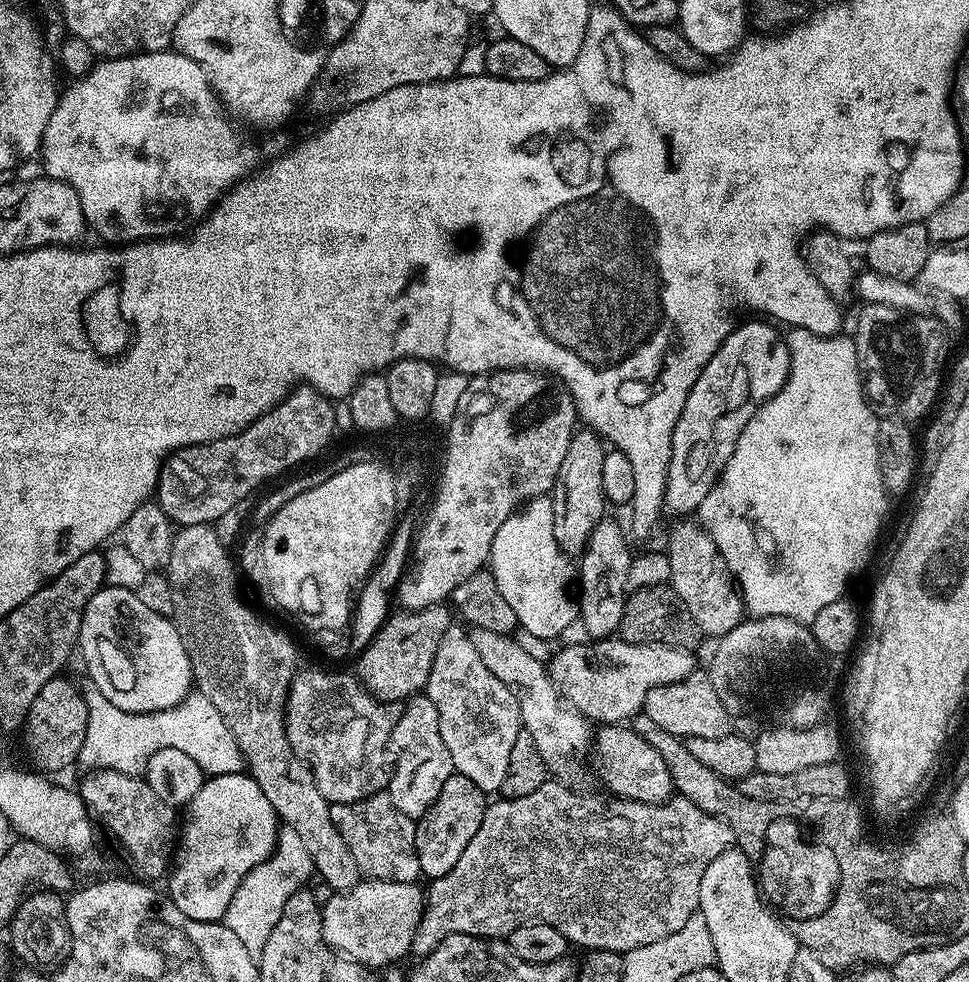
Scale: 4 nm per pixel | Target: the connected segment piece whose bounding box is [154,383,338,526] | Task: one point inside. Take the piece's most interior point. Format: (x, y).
(197, 485)

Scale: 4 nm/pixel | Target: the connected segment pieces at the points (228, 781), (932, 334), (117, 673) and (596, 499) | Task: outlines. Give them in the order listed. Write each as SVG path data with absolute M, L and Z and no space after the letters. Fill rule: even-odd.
M228 772L205 779L202 788L194 794L182 812L177 843L166 878L167 895L188 918L212 923L221 921L242 878L254 866L272 856L279 829L279 816L252 776L246 772Z
M864 304L861 309L860 317L856 320L856 333L854 333L854 339L856 341L856 357L858 358L860 380L864 383L864 395L867 396L869 404L872 405L872 411L876 413L877 417L891 418L901 422L913 422L912 420L916 420L919 416L924 415L927 417L929 413L933 411L934 405L941 395L942 377L946 372L946 362L944 366L945 325L941 324L935 315L925 314L923 312L903 312L894 306L886 306L885 304Z
M105 586L86 602L78 641L91 683L118 710L157 712L178 706L193 691L192 667L175 623L154 614L130 589Z
M587 426L573 431L570 446L566 446L562 467L550 493L554 506L554 538L565 554L583 553L594 526L605 519L606 501L602 490L602 458L605 451L605 441Z

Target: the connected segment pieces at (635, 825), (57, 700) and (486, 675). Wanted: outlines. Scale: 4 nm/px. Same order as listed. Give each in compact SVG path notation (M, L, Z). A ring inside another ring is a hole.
M549 782L538 786L534 794L526 794L526 798L506 800L497 799L497 804L489 803L484 809L482 826L478 826L478 834L470 838L466 850L462 850L462 858L450 870L450 874L435 877L432 885L426 888L426 903L424 915L420 918L420 925L416 927L416 937L412 943L412 952L426 954L438 946L450 934L470 934L471 936L491 936L493 938L507 938L514 929L523 924L549 924L554 926L568 940L569 945L576 944L583 950L610 950L625 954L636 947L649 946L652 942L659 942L675 931L682 929L690 916L694 915L700 907L700 887L702 874L706 874L706 866L718 858L727 848L733 847L734 837L732 825L719 820L716 816L706 814L694 802L685 796L676 794L664 804L647 804L637 800L622 800L608 798L608 801L599 800L596 796L583 796L580 790L573 790L569 785L559 782Z
M63 675L54 676L34 698L28 711L28 718L22 727L24 744L32 755L35 767L41 773L53 774L63 768L74 765L80 759L82 742L86 740L86 726L88 725L88 707L84 701L81 685L72 680L64 680ZM40 767L40 768L39 768Z
M459 626L442 634L426 694L438 709L438 730L442 730L442 742L450 750L453 769L470 778L478 790L499 793L502 782L506 782L506 765L510 762L514 738L522 731L520 707L514 694L486 670L486 662L478 658L471 635Z

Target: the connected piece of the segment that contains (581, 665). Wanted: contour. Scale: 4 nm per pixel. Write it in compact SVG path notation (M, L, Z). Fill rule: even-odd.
M602 638L592 644L568 646L553 658L552 664L550 660L548 666L549 676L559 689L561 697L592 722L599 722L604 716L617 716L621 722L629 721L643 711L645 698L650 690L658 685L670 685L687 680L695 673L695 653L691 649L662 643L626 643L619 638Z

